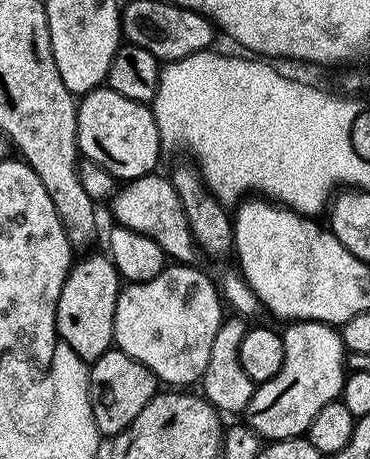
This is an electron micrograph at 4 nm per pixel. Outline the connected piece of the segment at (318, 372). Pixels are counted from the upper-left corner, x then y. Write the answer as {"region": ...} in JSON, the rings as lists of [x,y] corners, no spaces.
{"region":[[[315,320],[290,322],[285,325],[282,332],[282,341],[284,366],[280,366],[280,374],[255,387],[252,402],[248,402],[244,413],[244,423],[247,427],[266,442],[305,436],[308,426],[312,426],[312,418],[320,414],[320,409],[328,406],[328,402],[341,397],[342,384],[348,375],[348,353],[342,346],[342,333],[337,327],[321,324]]]}

